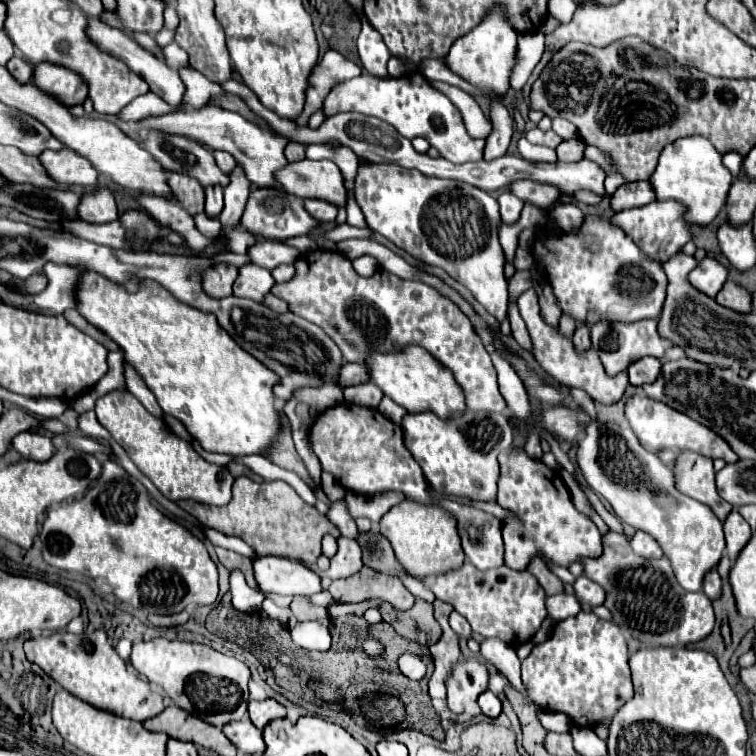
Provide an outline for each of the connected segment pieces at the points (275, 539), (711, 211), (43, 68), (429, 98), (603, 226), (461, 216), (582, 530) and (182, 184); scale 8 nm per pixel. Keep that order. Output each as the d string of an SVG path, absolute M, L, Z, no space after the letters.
M239 476L233 484L233 498L227 506L209 506L195 500L179 500L177 504L205 526L227 536L239 536L255 550L257 556L273 554L315 564L321 554L321 538L327 532L339 538L339 530L323 514L319 514L315 506L305 504L287 482L257 484L247 476Z
M685 136L661 152L657 170L651 176L657 200L677 200L689 208L687 218L693 224L709 224L725 206L727 192L731 188L733 176L723 166L721 152L715 150L715 146L703 138L703 136Z
M41 62L35 66L33 82L41 86L41 90L49 90L49 94L61 94L69 106L83 104L87 98L87 82L81 74L51 62Z
M419 70L409 72L401 78L375 78L371 74L361 74L357 78L351 78L351 82L335 86L325 98L323 114L325 118L329 118L339 112L359 112L365 116L375 116L395 126L407 140L421 136L427 138L429 144L439 152L461 152L461 164L477 162L479 158L483 158L485 140L475 140L467 134L459 108L443 92L433 88Z
M587 214L575 232L559 234L541 228L531 254L535 264L543 268L557 306L565 316L571 316L577 326L591 326L599 320L639 322L661 314L667 288L661 264L641 254L637 244L631 242L619 226L613 226L609 218Z
M369 164L361 166L355 180L355 198L361 206L369 228L389 238L397 248L407 254L421 254L429 266L443 268L453 280L461 282L473 298L485 306L485 310L495 316L499 322L507 318L507 280L503 276L505 256L497 238L497 228L501 222L499 208L495 198L487 192L471 186L467 182L457 180L441 180L433 176L425 176L419 170L405 170L393 164Z
M509 450L499 456L501 478L497 504L517 512L517 518L503 520L505 564L513 570L525 570L529 560L543 552L555 564L565 566L577 562L579 556L601 554L601 534L597 526L575 510L571 494L561 480L561 474L547 468L541 460L533 460L525 450Z
M173 172L169 178L169 184L173 186L173 194L177 194L179 204L193 216L197 212L203 212L205 204L205 190L199 184L199 180L187 176L187 174L177 174Z

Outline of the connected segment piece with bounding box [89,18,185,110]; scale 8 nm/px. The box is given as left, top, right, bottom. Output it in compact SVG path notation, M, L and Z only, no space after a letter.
M89 18L89 36L93 38L93 42L97 42L101 46L101 50L105 50L107 54L113 54L115 58L121 58L133 72L141 74L145 78L145 82L149 82L151 92L155 92L157 96L161 96L169 106L173 106L175 110L183 104L183 94L185 94L185 84L179 78L177 70L169 68L161 58L157 58L155 54L149 54L143 46L139 46L133 38L129 38L127 34L121 34L121 30L109 30L109 26L105 26L99 18Z

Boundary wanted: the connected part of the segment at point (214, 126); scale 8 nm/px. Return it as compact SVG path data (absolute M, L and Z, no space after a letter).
M203 106L203 108L189 108L189 110L177 110L171 114L163 114L163 116L153 116L153 118L145 118L141 120L143 128L157 128L157 130L165 130L169 134L185 134L201 144L205 144L207 148L219 148L225 150L229 154L233 154L233 158L237 160L237 164L243 166L247 178L255 184L255 186L277 186L273 174L277 170L281 170L281 166L287 164L287 158L283 154L289 138L277 134L275 130L269 128L261 128L259 124L243 118L237 112L227 112L223 108L217 106Z

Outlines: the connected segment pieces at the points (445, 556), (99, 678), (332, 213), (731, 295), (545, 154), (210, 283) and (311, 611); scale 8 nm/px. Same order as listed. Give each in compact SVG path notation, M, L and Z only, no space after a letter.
M403 500L381 518L381 534L389 538L397 560L413 576L425 578L445 574L449 570L457 570L465 562L465 552L457 532L457 520L441 506L425 506L419 502Z
M61 630L45 638L31 638L25 642L25 654L29 662L41 666L61 688L83 702L93 704L95 708L139 722L161 714L165 708L161 694L151 690L149 682L139 680L139 676L129 670L127 662L115 652L103 630L85 632L79 636Z
M309 198L305 200L305 208L309 210L309 214L313 214L313 218L321 218L321 222L335 222L337 218L337 206L325 200Z
M733 280L725 282L725 286L719 290L719 294L715 298L717 298L717 302L721 302L721 306L729 306L731 310L737 310L737 312L751 310L751 294Z
M521 138L517 142L517 146L519 146L521 158L525 158L529 162L557 162L555 150L551 150L547 146L535 146L535 144L527 142L527 138Z
M213 266L207 270L203 282L205 282L205 292L213 298L225 298L231 296L233 282L237 278L237 268L235 266Z
M295 598L293 600L293 606L295 614L301 618L301 620L313 620L313 618L321 618L321 616L327 616L327 610L321 608L321 606L315 606L309 602L309 598Z

